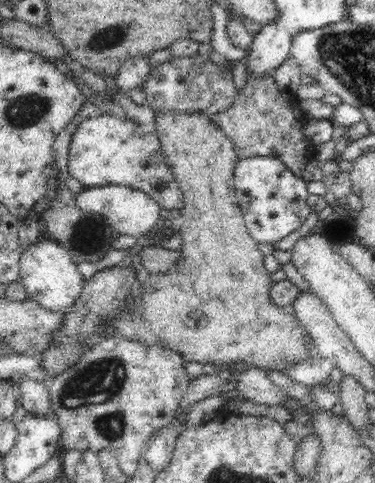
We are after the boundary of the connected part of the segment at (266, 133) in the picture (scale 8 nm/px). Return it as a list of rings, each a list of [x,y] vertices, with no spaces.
[[[270,71],[261,78],[252,74],[247,76],[245,86],[238,92],[233,106],[211,120],[233,142],[239,159],[258,155],[276,157],[286,164],[293,175],[301,177],[307,163],[316,158],[315,145],[303,137],[301,118],[300,99],[294,92],[279,90]]]

